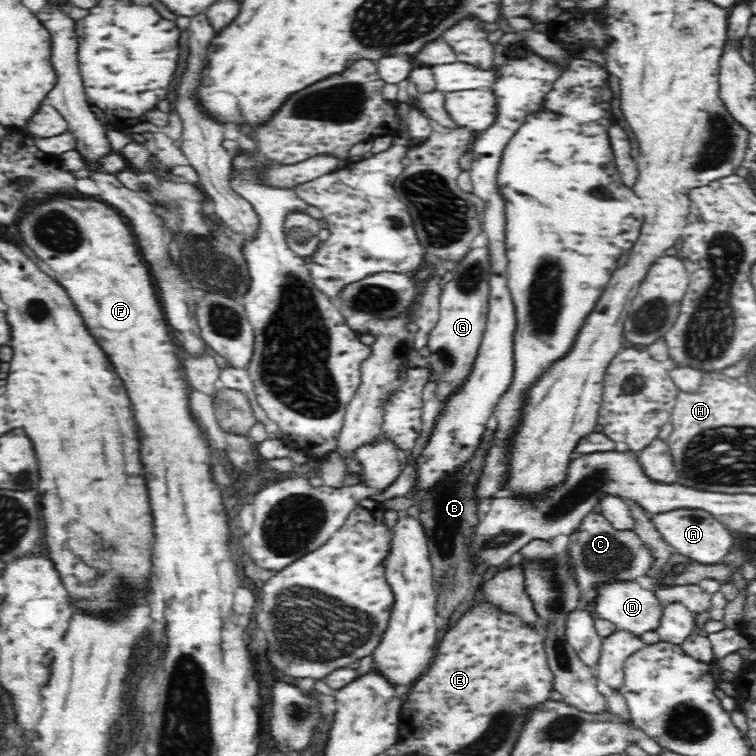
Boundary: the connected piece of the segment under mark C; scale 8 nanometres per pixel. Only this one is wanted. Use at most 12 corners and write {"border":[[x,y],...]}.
{"border":[[588,512],[566,558],[578,600],[642,581],[656,554],[633,530]]}

